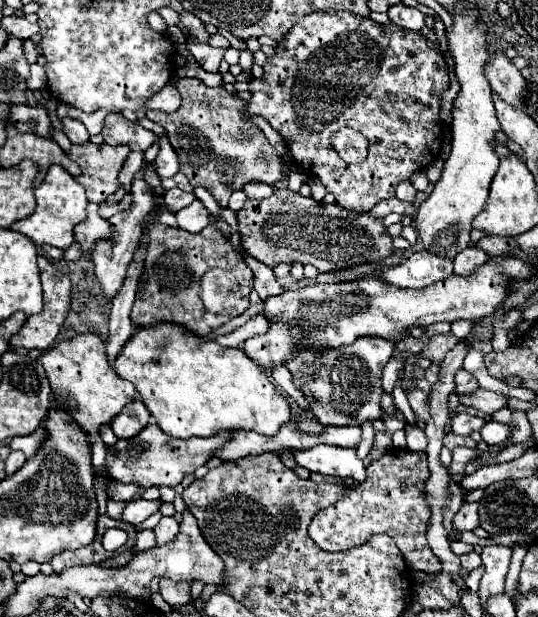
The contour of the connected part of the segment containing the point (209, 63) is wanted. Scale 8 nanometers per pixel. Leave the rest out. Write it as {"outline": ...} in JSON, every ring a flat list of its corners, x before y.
{"outline":[[187,42,187,48,195,56,195,60,203,66,203,70,207,70,207,72,219,70,219,62,225,54,223,48,213,48,209,44,193,44,193,42]]}

